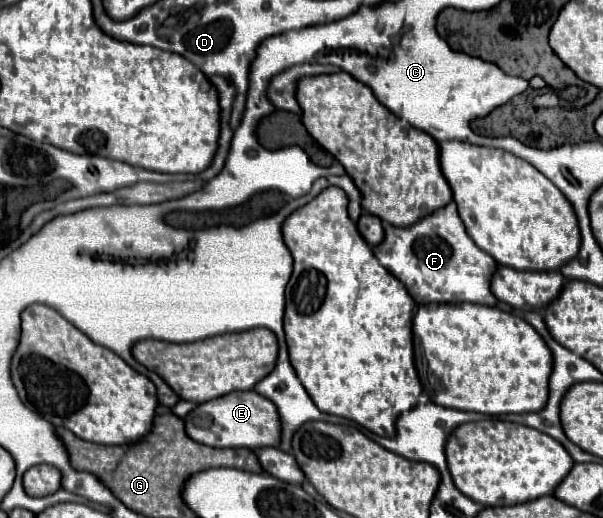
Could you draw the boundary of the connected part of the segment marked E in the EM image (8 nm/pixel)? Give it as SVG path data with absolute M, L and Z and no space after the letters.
M232 391L218 399L206 401L186 415L186 433L204 445L210 447L280 447L282 441L282 421L276 405L258 395L256 391Z

